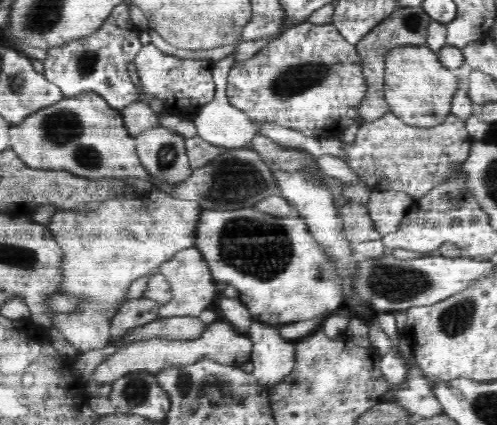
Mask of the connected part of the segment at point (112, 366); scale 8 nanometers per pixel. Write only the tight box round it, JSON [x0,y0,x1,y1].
[92,319,253,386]

